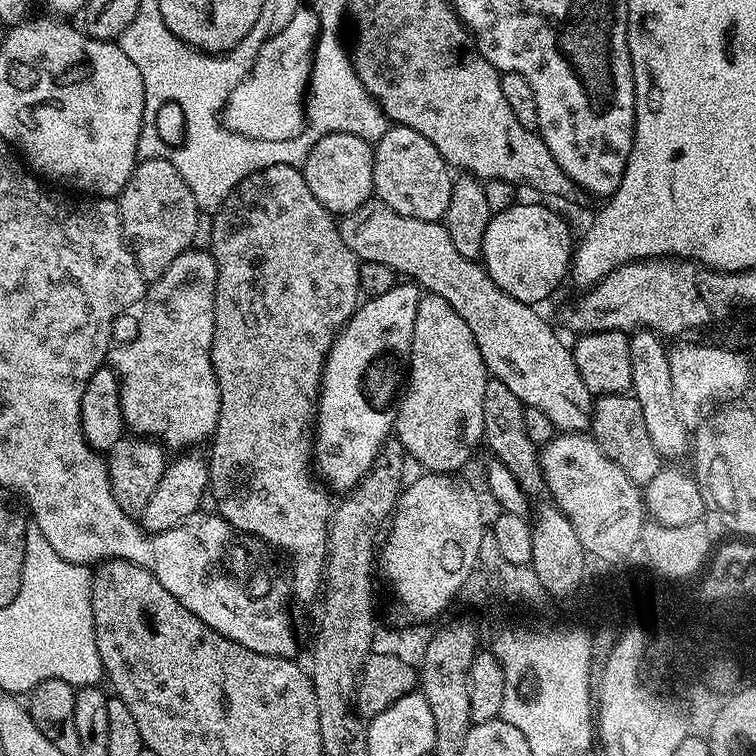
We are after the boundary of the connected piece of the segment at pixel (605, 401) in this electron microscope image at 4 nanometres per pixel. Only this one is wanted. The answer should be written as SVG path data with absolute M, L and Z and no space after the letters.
M631 394L622 396L601 396L592 405L591 435L600 448L611 460L638 486L643 486L658 474L662 467L662 457L654 450L654 442L646 431L646 421L642 415L642 406L638 406L638 398Z

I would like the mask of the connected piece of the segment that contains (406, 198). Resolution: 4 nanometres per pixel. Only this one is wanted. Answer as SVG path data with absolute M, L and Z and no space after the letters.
M393 123L386 130L386 134L382 134L382 138L375 141L372 161L375 199L386 202L390 210L406 218L443 221L446 206L450 206L454 176L450 165L442 158L442 154L438 154L430 138L422 138L422 134L418 134L418 130L410 126Z

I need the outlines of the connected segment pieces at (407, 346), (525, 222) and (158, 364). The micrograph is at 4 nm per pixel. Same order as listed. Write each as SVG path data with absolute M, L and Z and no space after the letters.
M398 282L394 290L365 299L341 328L324 360L324 375L320 378L320 395L314 417L314 468L319 479L329 489L337 488L340 494L347 493L363 481L380 457L381 448L393 435L396 415L400 413L406 365L412 354L414 318L418 314L421 295L419 284Z
M514 202L506 210L495 213L486 226L482 263L490 278L510 298L523 304L540 303L559 286L570 272L574 255L573 229L559 211L540 204Z
M189 250L183 252L165 272L156 280L151 281L146 295L142 301L144 313L140 316L140 325L136 328L136 337L128 340L125 344L120 344L111 349L110 366L116 371L116 376L120 380L120 401L122 402L122 418L125 429L132 428L137 437L151 438L164 445L165 449L180 448L178 450L192 450L203 442L211 441L216 433L218 418L220 417L220 387L216 381L216 375L212 369L212 339L214 338L214 298L216 297L216 259L212 257L211 251L196 252Z

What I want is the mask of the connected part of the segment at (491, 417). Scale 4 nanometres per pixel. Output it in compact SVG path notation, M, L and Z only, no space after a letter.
M489 378L486 382L486 395L482 397L486 448L488 444L489 450L492 451L491 455L509 468L525 492L535 494L542 488L540 454L538 445L530 442L530 438L524 429L526 426L525 407L526 405L514 394L514 390L510 390L510 386L506 386L506 382L495 378Z

